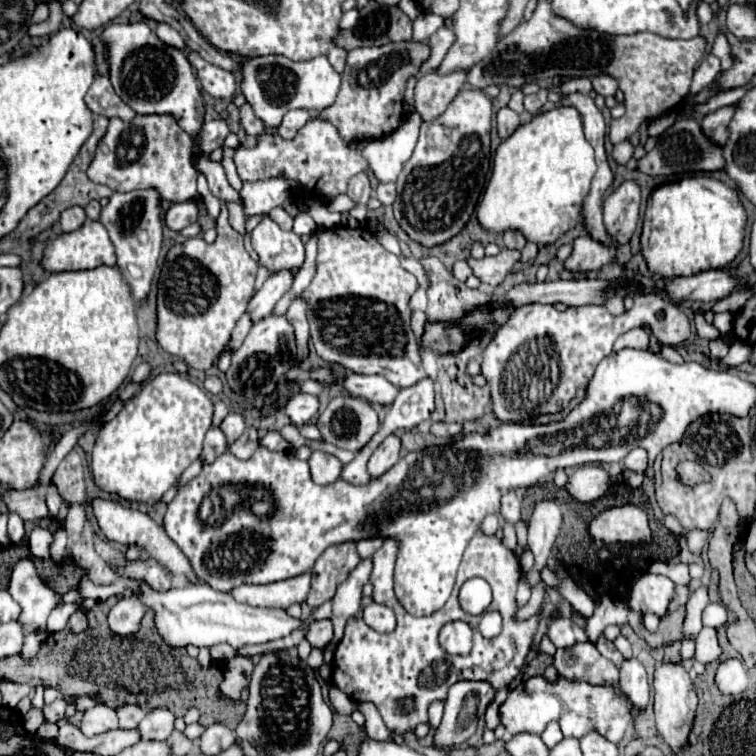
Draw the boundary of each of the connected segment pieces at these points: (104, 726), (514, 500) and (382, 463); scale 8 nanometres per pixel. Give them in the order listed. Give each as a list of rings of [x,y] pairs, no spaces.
[[[97,704],[89,710],[85,710],[83,720],[81,720],[81,732],[85,736],[97,736],[101,732],[117,728],[117,714],[113,708],[105,704]]]
[[[507,492],[501,498],[501,514],[511,524],[515,524],[521,518],[521,502],[519,502],[519,498],[517,498],[515,492]]]
[[[389,434],[373,452],[373,456],[369,458],[367,470],[371,474],[371,478],[377,478],[381,474],[385,474],[393,464],[397,464],[399,460],[399,450],[401,450],[401,438],[397,434]]]

